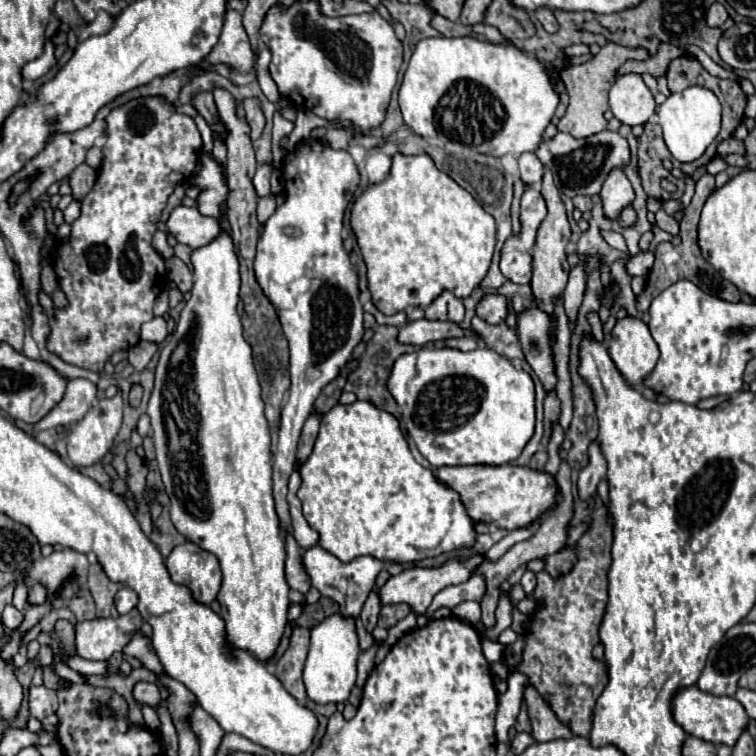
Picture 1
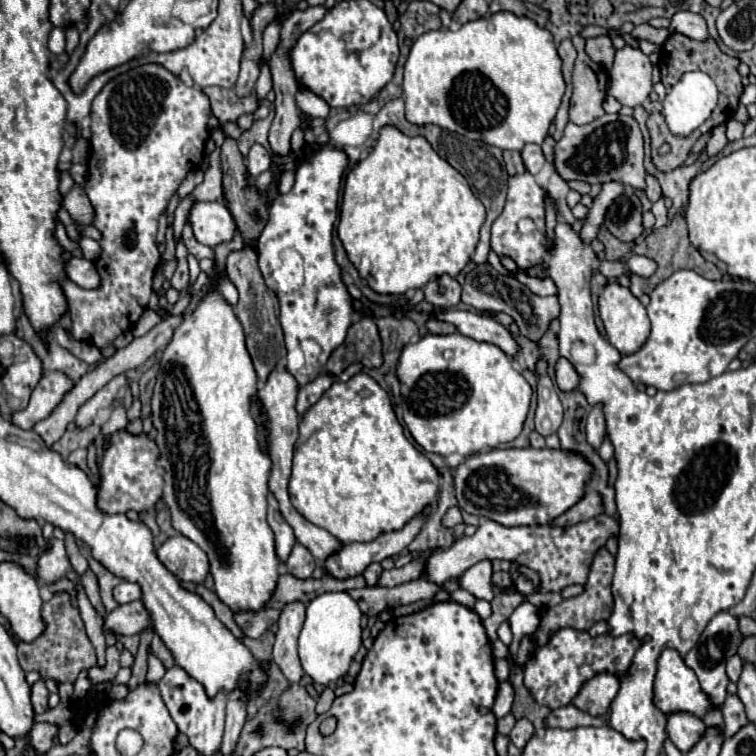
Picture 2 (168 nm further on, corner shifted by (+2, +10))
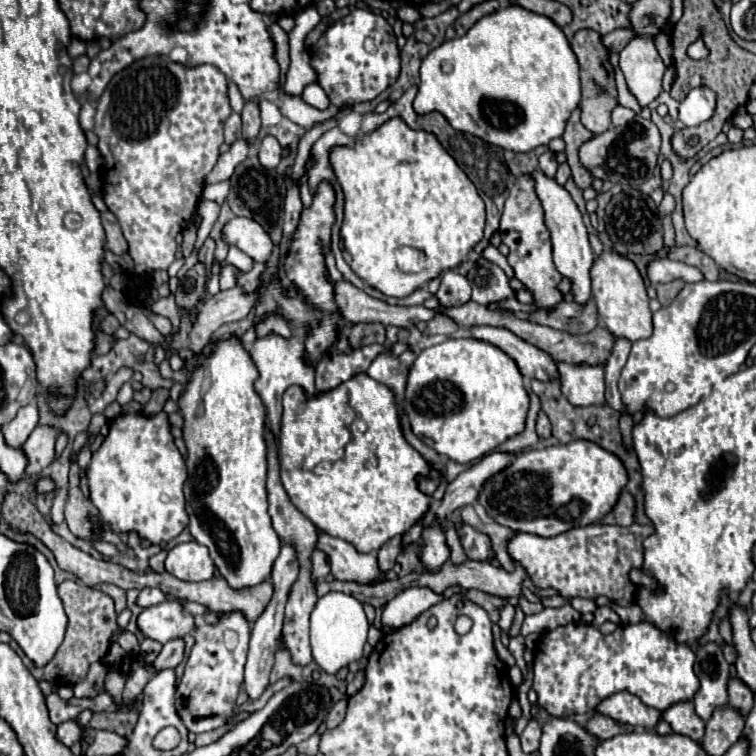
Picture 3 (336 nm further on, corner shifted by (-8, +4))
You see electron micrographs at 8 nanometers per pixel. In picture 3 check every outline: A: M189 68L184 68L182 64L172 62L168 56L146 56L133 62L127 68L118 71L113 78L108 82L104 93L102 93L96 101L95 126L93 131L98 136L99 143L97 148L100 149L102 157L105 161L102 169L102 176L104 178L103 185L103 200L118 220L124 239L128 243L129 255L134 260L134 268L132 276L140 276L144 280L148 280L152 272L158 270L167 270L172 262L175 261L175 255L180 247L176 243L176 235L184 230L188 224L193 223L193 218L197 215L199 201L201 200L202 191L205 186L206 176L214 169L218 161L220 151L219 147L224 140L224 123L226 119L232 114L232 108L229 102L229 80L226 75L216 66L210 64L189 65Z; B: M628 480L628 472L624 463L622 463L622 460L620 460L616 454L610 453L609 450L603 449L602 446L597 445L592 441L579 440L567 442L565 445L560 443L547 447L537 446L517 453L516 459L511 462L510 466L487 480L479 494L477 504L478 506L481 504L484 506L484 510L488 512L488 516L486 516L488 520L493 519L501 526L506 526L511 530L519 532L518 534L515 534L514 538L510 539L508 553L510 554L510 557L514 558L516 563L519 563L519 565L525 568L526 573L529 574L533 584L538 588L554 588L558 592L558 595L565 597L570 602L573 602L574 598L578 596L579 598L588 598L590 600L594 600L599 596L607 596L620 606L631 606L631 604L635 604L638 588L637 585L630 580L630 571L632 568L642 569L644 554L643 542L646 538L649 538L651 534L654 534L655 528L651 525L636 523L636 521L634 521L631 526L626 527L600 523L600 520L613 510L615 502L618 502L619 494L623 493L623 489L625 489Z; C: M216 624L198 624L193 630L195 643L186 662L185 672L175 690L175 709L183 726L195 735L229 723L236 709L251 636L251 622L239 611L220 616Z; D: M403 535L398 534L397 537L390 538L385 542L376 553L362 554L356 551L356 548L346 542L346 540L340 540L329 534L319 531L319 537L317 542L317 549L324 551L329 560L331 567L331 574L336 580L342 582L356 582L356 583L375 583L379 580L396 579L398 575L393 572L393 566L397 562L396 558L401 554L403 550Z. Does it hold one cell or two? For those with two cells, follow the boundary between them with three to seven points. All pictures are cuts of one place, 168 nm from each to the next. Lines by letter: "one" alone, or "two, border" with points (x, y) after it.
A: one
B: two, border (599, 523), (572, 527), (553, 536), (543, 536), (527, 532), (519, 533)
C: one
D: two, border (376, 553), (377, 565), (384, 571), (391, 570)

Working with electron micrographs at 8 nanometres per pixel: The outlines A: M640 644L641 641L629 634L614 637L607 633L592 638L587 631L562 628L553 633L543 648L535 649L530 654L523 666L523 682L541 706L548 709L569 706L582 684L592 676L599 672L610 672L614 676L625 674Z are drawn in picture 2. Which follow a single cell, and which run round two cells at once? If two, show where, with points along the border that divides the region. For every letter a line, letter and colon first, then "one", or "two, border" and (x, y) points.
A: one

